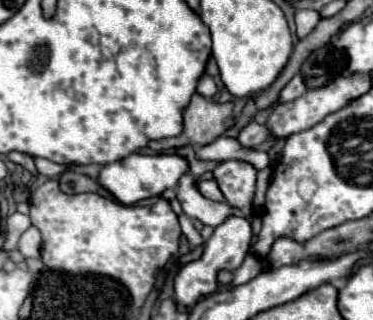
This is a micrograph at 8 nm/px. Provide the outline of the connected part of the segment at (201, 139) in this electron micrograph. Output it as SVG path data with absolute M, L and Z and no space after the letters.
M199 93L191 97L189 107L183 111L185 131L171 139L151 141L149 147L153 151L175 149L183 145L209 145L217 137L221 137L233 125L233 103L215 103Z

